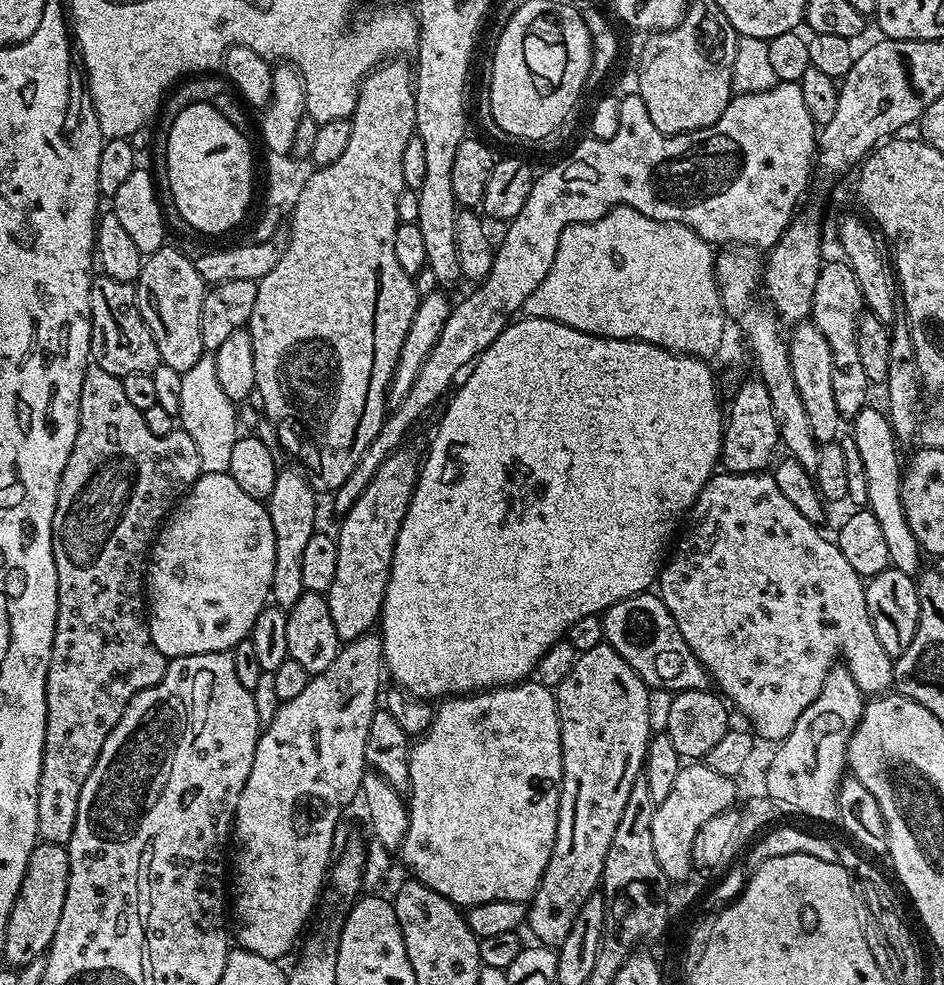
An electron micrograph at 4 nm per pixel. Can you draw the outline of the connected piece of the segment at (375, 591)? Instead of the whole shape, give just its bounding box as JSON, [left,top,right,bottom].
[326,446,418,642]

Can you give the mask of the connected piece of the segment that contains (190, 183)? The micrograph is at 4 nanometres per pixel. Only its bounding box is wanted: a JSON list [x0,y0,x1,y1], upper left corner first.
[166,104,252,236]

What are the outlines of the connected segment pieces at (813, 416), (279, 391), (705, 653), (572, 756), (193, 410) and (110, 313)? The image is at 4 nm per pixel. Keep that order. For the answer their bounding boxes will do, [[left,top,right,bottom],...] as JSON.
[[787,322,842,444],[248,58,418,494],[658,471,894,742],[526,643,650,946],[178,354,240,473],[90,274,159,377]]

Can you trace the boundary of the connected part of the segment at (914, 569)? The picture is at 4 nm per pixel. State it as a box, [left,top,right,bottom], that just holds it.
[850,406,922,577]

